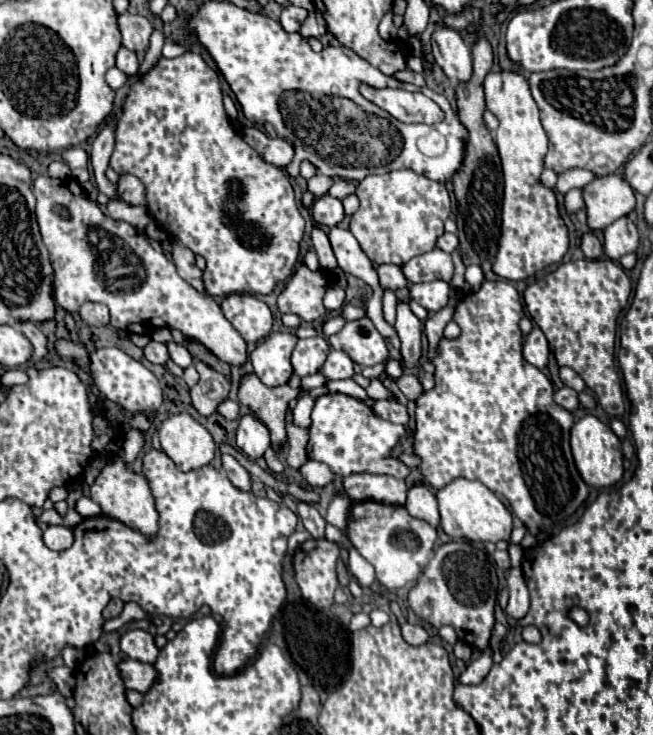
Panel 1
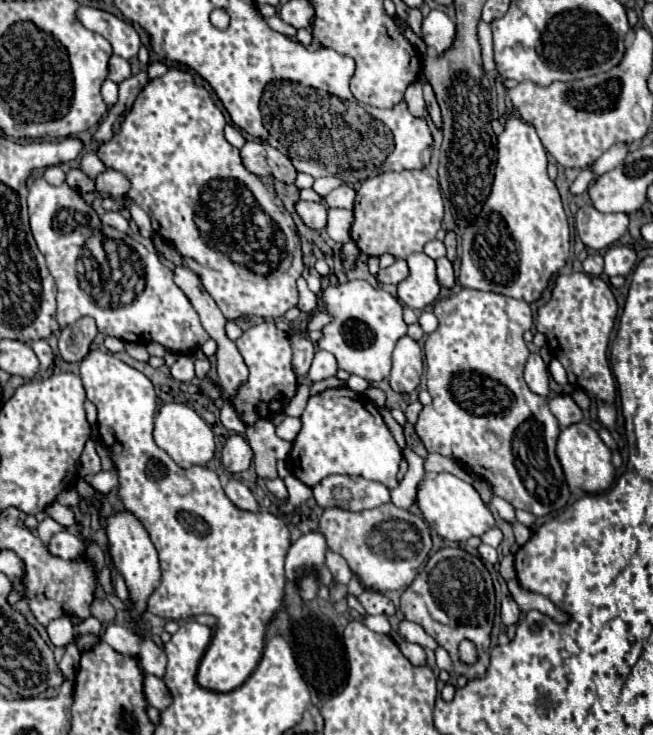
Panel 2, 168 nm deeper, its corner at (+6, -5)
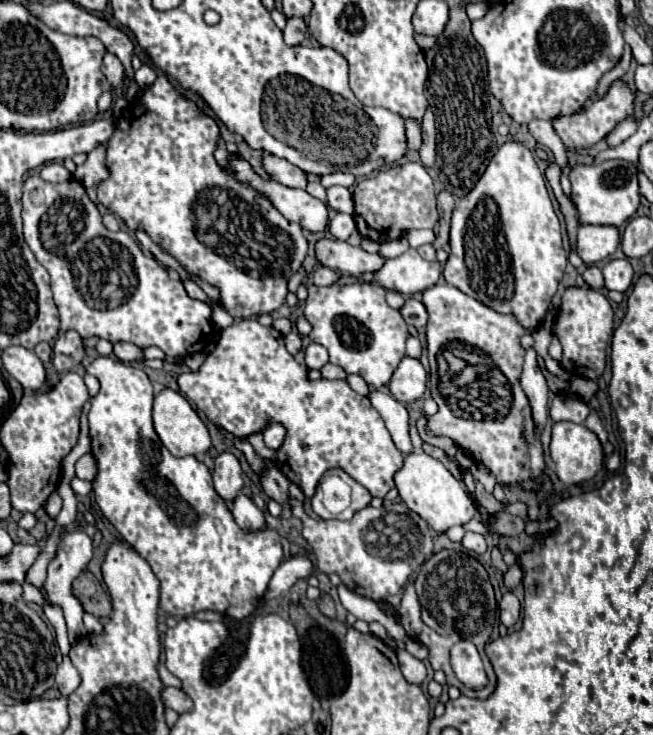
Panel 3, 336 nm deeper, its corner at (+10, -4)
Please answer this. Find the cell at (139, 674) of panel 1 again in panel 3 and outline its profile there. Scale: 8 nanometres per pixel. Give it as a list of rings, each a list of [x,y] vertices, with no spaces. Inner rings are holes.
[[[164,687],[162,689],[162,701],[164,701],[166,707],[174,709],[176,713],[186,713],[188,709],[192,709],[190,697],[176,687]]]

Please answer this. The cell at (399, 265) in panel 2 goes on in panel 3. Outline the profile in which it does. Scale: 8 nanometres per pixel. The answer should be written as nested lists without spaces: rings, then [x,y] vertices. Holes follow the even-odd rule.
[[[320,239],[316,243],[316,257],[324,267],[338,269],[344,275],[348,273],[354,277],[362,273],[376,273],[384,265],[380,255],[370,255],[360,247],[352,247],[338,239]]]

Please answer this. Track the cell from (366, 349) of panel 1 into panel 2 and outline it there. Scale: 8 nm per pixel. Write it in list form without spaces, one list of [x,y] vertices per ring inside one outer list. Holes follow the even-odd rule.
[[[350,280],[346,284],[328,286],[322,290],[322,302],[334,304],[330,308],[332,322],[322,328],[318,348],[336,356],[338,368],[356,374],[368,382],[382,382],[392,368],[392,350],[396,342],[406,336],[403,307],[398,298],[384,288],[374,288],[366,280]]]

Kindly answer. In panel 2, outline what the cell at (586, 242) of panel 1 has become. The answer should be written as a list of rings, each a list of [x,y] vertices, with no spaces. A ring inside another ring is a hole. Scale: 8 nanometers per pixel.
[[[590,254],[582,266],[584,266],[584,272],[590,276],[600,276],[604,272],[604,262],[600,254]]]

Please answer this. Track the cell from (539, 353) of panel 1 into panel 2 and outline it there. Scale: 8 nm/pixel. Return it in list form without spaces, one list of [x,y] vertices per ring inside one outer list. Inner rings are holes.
[[[530,354],[528,362],[526,362],[526,368],[524,368],[524,380],[534,394],[548,398],[548,394],[550,394],[548,368],[546,368],[544,360],[540,358],[540,354]]]

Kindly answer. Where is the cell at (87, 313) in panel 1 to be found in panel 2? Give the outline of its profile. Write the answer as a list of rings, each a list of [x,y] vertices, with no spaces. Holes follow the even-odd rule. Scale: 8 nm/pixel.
[[[80,318],[66,326],[58,338],[58,352],[66,362],[80,362],[88,354],[88,346],[98,334],[92,318]]]

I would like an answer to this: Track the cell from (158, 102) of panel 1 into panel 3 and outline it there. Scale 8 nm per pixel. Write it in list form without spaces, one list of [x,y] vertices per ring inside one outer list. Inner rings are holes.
[[[160,75],[118,119],[114,135],[106,143],[110,177],[96,185],[96,191],[98,201],[110,213],[118,215],[130,231],[146,231],[154,243],[166,249],[190,273],[216,287],[220,305],[234,319],[248,319],[252,315],[272,313],[284,305],[288,277],[300,269],[308,243],[300,225],[288,221],[266,197],[248,183],[238,181],[232,171],[218,165],[214,159],[218,139],[218,123],[202,113],[194,101],[182,97],[166,75]]]

